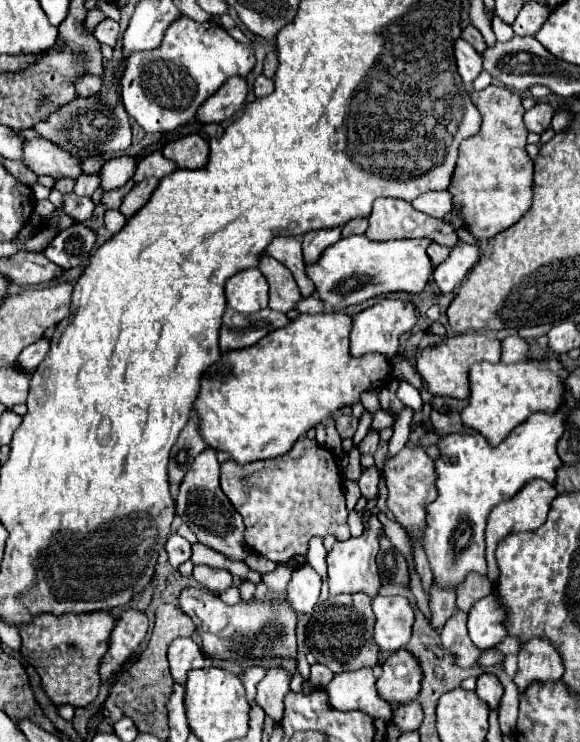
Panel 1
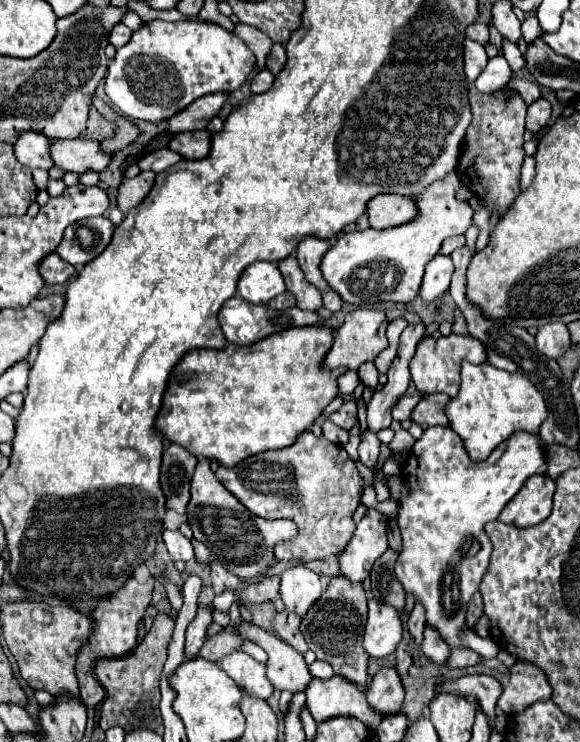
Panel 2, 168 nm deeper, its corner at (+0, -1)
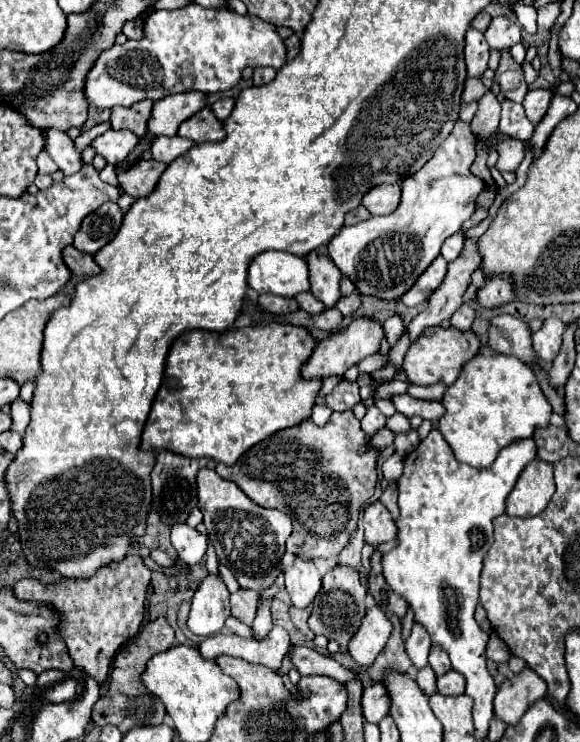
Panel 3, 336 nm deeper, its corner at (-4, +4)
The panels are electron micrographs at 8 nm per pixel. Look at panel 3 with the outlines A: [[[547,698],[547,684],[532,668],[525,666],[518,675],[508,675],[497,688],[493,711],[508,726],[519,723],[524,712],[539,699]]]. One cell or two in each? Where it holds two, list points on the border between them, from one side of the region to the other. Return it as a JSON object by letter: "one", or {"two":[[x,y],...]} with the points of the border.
{"A":"one"}

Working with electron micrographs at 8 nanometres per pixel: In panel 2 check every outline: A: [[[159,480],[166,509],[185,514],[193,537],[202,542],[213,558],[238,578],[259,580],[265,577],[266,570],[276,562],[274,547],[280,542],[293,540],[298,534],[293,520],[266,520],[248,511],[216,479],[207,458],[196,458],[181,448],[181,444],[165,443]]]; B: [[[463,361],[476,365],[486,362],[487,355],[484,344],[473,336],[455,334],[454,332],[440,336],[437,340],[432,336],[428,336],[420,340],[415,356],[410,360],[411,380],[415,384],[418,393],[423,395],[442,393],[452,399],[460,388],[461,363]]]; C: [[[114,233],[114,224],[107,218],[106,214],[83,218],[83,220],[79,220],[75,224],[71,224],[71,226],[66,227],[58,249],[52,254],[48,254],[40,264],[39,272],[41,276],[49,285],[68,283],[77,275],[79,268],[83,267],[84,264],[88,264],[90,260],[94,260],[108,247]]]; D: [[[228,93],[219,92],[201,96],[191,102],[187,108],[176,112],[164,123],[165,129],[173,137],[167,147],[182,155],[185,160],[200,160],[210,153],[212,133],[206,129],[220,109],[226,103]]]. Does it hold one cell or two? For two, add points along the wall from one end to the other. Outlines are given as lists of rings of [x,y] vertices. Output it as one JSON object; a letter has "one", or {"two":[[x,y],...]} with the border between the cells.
{"A":{"two":[[199,459],[190,481],[190,496],[185,513]]},"B":"one","C":{"two":[[55,252],[65,261],[78,268]]},"D":{"two":[[205,128],[180,131],[173,135]]}}

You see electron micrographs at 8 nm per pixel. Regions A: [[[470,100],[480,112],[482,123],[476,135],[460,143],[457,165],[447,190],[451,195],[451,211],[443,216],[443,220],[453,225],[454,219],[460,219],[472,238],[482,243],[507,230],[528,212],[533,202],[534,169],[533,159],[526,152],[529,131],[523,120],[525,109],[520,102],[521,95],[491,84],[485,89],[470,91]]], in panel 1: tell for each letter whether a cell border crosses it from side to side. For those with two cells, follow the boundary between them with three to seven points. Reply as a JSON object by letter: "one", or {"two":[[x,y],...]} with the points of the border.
{"A":"one"}

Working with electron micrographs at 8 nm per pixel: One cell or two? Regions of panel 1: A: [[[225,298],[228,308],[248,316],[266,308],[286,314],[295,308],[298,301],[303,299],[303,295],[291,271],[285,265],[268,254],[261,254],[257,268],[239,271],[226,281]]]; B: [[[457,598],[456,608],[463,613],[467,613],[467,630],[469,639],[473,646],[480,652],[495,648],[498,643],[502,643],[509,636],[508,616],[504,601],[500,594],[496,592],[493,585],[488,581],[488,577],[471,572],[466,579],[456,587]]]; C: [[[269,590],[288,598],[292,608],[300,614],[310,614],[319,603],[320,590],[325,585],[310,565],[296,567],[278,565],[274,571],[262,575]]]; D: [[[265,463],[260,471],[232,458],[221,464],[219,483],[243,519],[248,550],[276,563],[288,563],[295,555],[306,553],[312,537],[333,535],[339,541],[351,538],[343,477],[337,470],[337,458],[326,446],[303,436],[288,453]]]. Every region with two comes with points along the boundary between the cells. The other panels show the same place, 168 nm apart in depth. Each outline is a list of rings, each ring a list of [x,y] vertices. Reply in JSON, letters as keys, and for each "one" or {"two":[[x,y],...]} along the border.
{"A":{"two":[[257,268],[268,285],[269,307]]},"B":{"two":[[494,589],[476,600],[469,608],[467,614]]},"C":{"two":[[295,567],[291,572],[284,595]]},"D":"one"}

